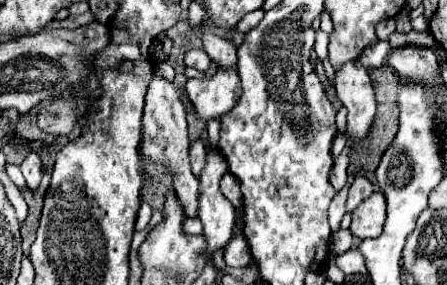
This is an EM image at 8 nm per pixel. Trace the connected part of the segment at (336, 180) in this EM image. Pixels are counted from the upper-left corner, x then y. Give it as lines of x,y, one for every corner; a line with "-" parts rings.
348,139
344,151
340,157
336,157
334,161
334,167
332,167
332,173
330,173
330,183
336,191
340,191
344,185
346,185
346,167
348,167
348,149
352,147
352,139

